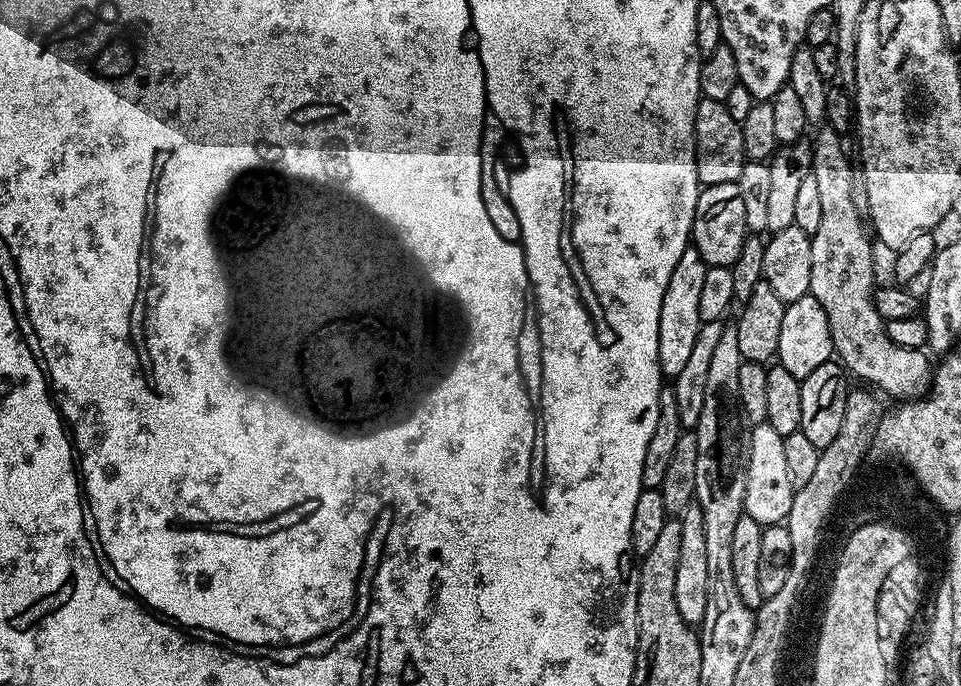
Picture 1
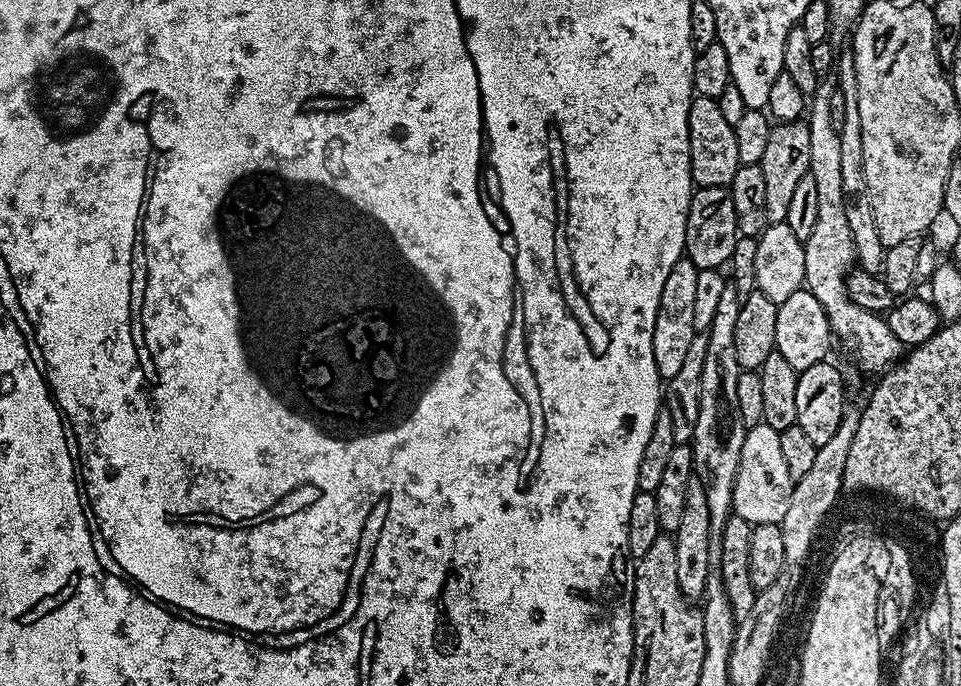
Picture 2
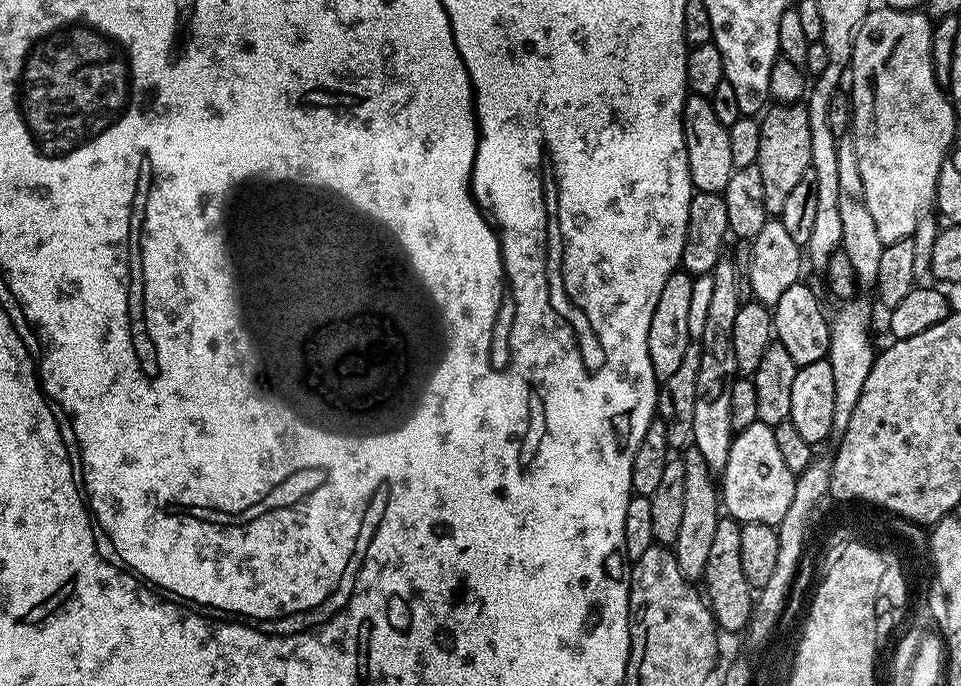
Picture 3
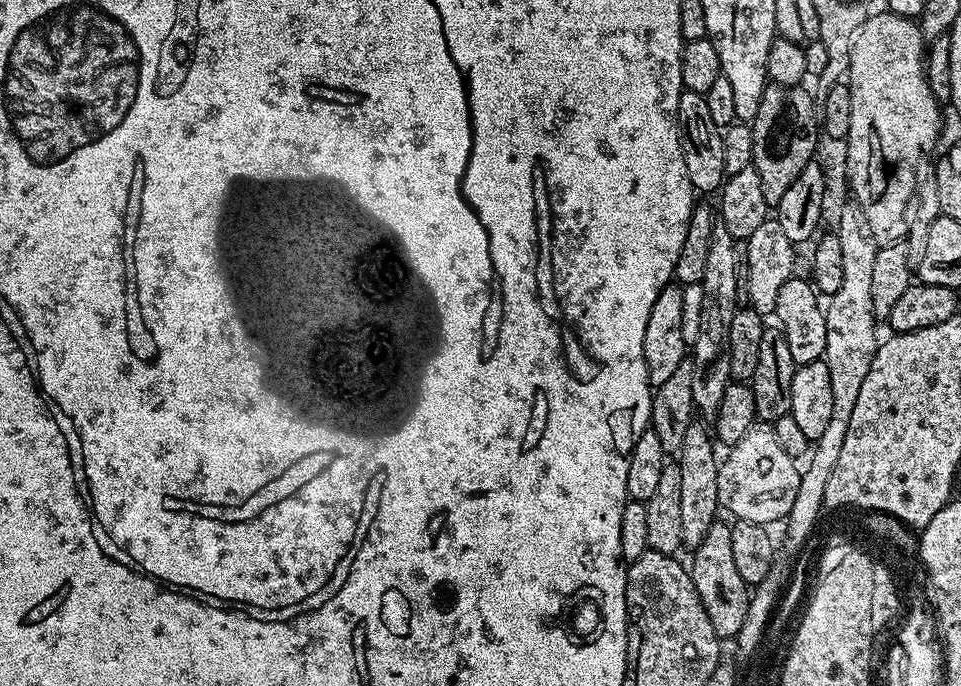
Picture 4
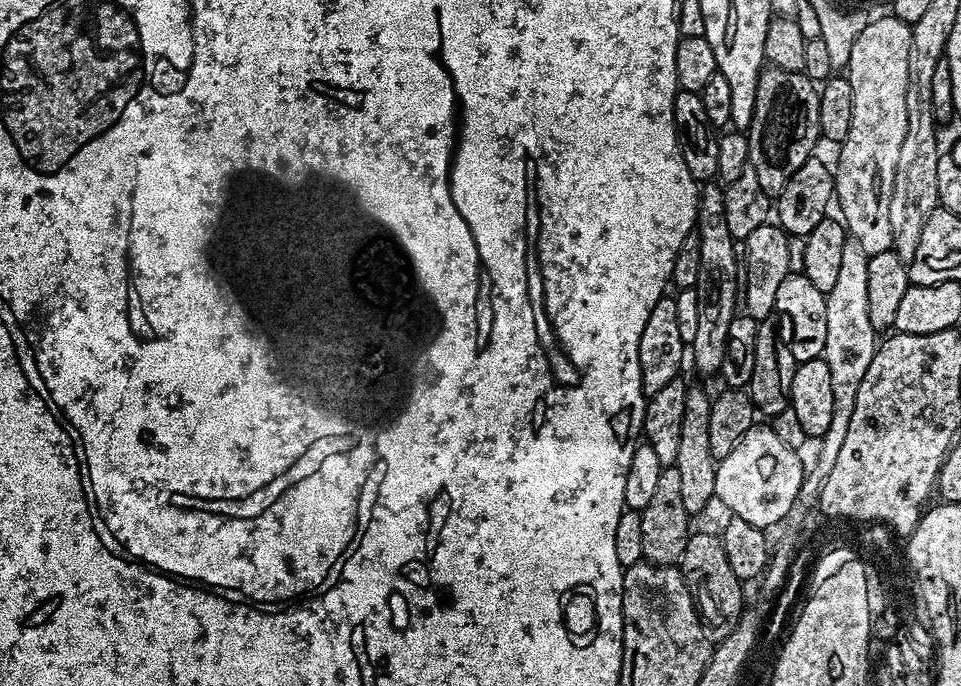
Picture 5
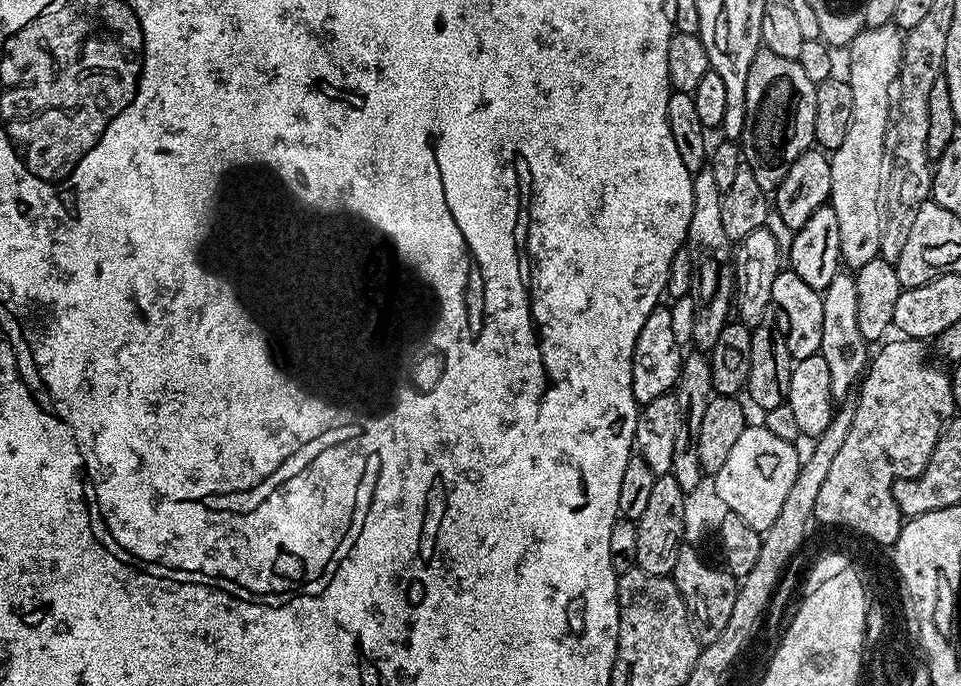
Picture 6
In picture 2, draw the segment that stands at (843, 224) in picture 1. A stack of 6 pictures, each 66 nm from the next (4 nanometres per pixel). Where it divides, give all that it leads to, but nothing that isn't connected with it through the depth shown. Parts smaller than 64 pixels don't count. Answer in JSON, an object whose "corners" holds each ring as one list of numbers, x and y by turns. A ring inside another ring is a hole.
{"corners":[[829,74,816,85,814,95,806,108,806,123,810,130,810,175,818,190,818,214,810,238,804,241,806,254,806,274,804,288,826,310,826,318,832,327,832,335,852,351,856,364,868,372,883,373,905,355,906,347,894,336,887,319,883,315,858,306,846,290,848,273,857,263,854,238,850,235,850,222,846,218,846,202,842,202,842,138,840,130,834,126,830,114,830,94,838,91,838,80]]}

